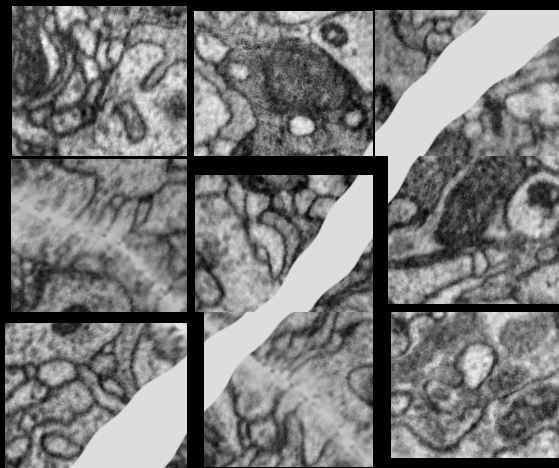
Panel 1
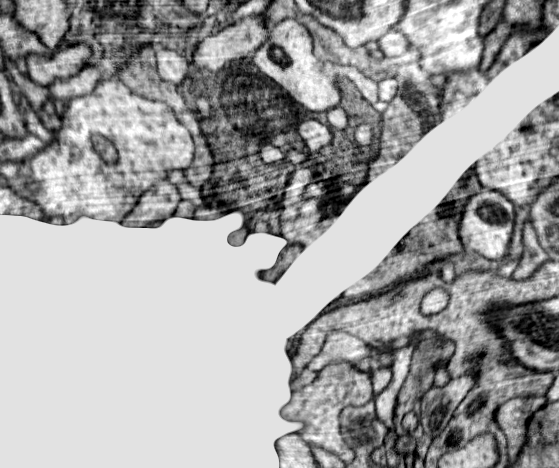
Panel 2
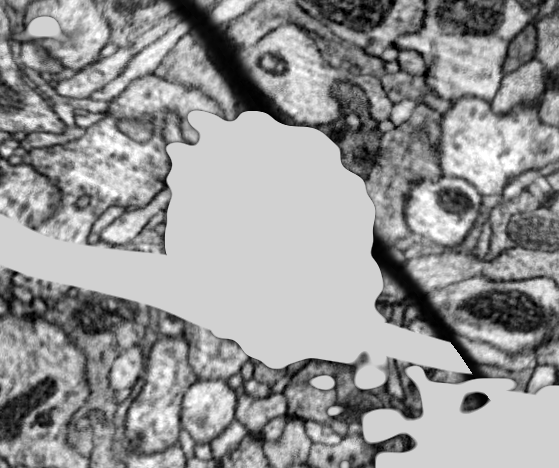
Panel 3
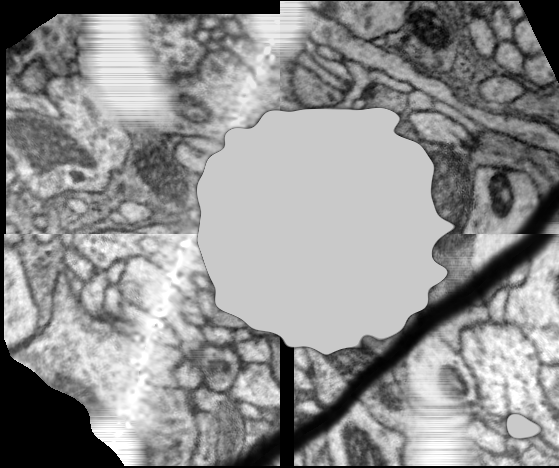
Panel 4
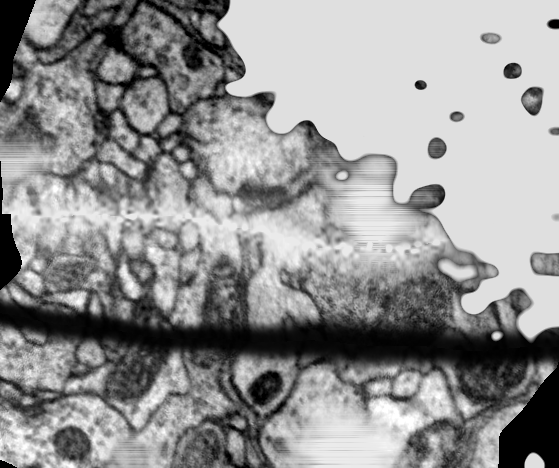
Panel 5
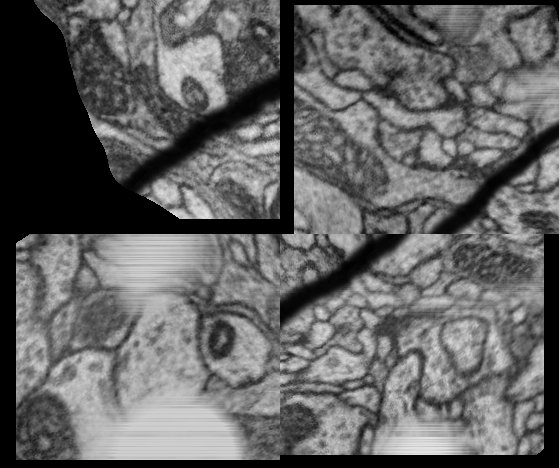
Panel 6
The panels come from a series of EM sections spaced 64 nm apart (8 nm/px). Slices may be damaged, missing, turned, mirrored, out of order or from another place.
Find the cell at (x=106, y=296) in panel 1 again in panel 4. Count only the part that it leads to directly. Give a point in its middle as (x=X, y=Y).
(x=49, y=157)

